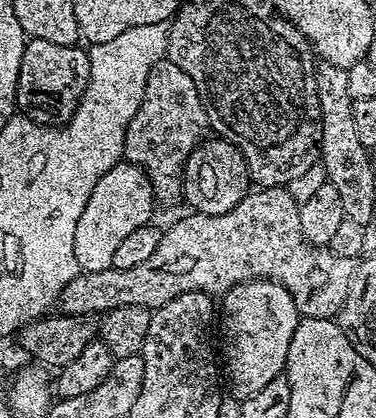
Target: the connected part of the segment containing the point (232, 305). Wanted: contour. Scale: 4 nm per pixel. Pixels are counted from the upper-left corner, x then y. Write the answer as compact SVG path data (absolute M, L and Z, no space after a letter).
M266 278L241 282L227 294L221 295L220 314L223 314L220 358L224 363L224 382L228 387L229 397L245 400L256 396L256 392L260 392L260 388L265 388L271 380L283 377L288 360L288 344L292 344L292 332L296 332L300 315L292 296L288 296L285 288L279 282L270 282Z

